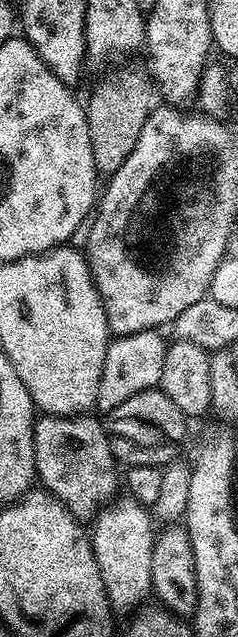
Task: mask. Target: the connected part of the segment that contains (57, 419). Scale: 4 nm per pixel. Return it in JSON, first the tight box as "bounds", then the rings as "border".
{"bounds":[33,413,121,520],"border":[[[90,413],[86,414],[72,414],[70,416],[65,414],[43,414],[42,416],[36,417],[35,427],[33,428],[33,456],[35,457],[35,477],[41,483],[42,489],[55,495],[55,499],[61,504],[65,504],[65,508],[69,508],[69,512],[74,518],[80,520],[91,520],[94,519],[95,515],[107,505],[108,502],[112,501],[116,497],[117,491],[120,489],[121,478],[115,475],[115,469],[117,469],[117,463],[113,452],[109,448],[109,440],[107,439],[107,432],[104,423],[100,421],[98,417],[92,416]]]}

